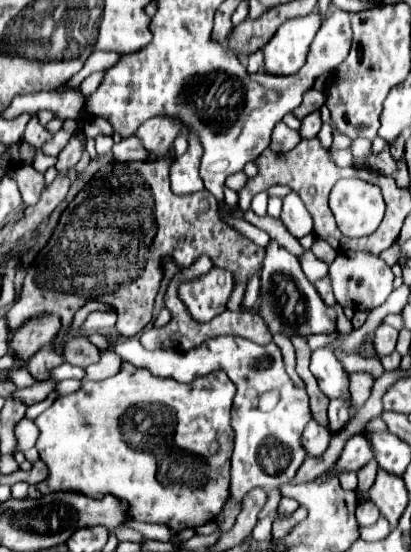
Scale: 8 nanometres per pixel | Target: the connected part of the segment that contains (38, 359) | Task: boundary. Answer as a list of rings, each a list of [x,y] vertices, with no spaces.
[[[45,346],[45,350],[39,350],[37,354],[33,354],[33,358],[29,358],[27,370],[33,374],[37,382],[45,382],[51,378],[49,372],[57,368],[61,362],[63,362],[61,354],[57,354],[51,346]]]

